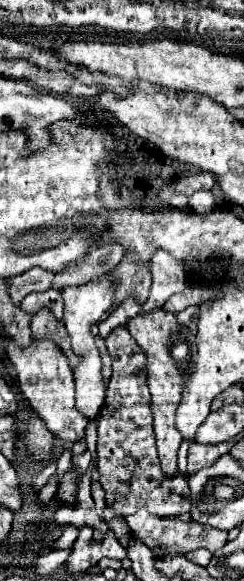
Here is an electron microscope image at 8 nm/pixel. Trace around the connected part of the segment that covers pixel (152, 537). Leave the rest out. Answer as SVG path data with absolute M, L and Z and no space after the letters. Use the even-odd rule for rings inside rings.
M138 510L134 516L126 516L124 520L130 526L132 534L140 542L144 542L154 552L156 558L162 558L166 554L186 554L186 552L192 552L192 550L198 550L198 548L206 548L210 552L216 552L228 540L228 532L210 528L206 524L194 524L194 520L186 522L173 517L154 516L148 510Z

